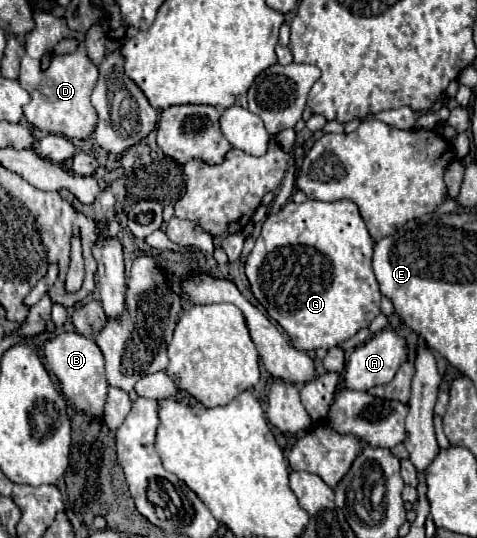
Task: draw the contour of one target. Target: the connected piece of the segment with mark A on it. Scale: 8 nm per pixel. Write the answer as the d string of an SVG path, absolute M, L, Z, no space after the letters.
M382 330L350 354L348 364L346 364L346 372L344 372L344 384L348 390L364 390L364 392L374 386L388 384L394 378L400 364L408 358L410 358L410 348L404 342L404 338L400 338L394 330Z

